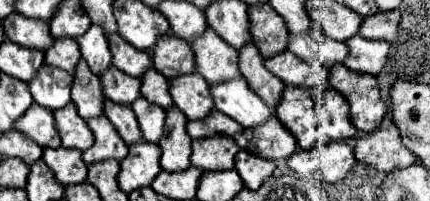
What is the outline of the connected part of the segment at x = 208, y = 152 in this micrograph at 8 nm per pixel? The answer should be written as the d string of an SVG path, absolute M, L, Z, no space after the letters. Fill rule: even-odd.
M218 135L216 139L192 141L192 165L204 171L226 171L234 167L234 157L240 151L234 139Z

